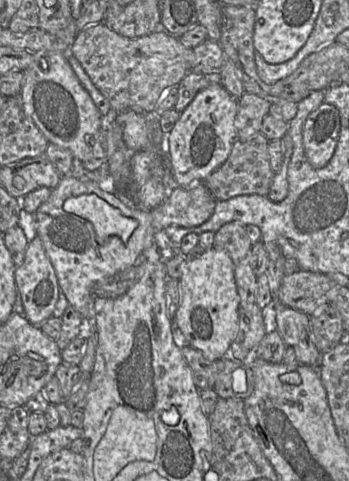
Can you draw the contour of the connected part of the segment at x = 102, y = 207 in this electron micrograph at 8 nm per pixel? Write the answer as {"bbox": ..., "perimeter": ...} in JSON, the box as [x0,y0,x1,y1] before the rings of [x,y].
{"bbox":[34,176,216,377],"perimeter":[[[62,176],[59,184],[51,190],[49,198],[34,214],[36,234],[41,239],[46,254],[55,270],[59,288],[66,296],[68,303],[77,310],[82,319],[88,319],[91,334],[85,340],[85,350],[79,368],[82,377],[89,377],[97,348],[95,308],[93,285],[104,277],[111,276],[134,265],[141,253],[154,244],[154,236],[158,231],[173,225],[183,228],[196,227],[207,221],[213,214],[216,199],[204,183],[194,183],[188,186],[174,186],[167,191],[167,197],[156,208],[146,210],[137,207],[131,196],[121,196],[116,191],[105,191],[100,188],[99,180],[93,178],[75,178]]]}

